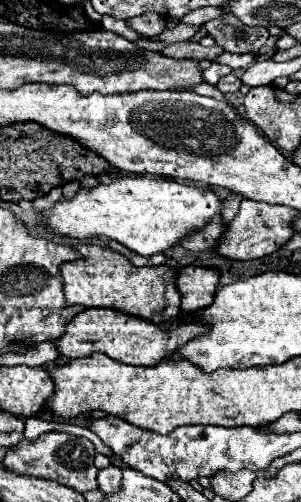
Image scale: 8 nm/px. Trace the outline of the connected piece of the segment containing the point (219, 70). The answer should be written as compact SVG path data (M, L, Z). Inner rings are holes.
M211 62L211 66L209 66L209 68L203 72L203 78L207 80L207 84L215 86L215 84L217 84L217 80L219 80L221 76L229 74L229 72L231 72L231 68L229 68L229 66L219 64L219 62Z

